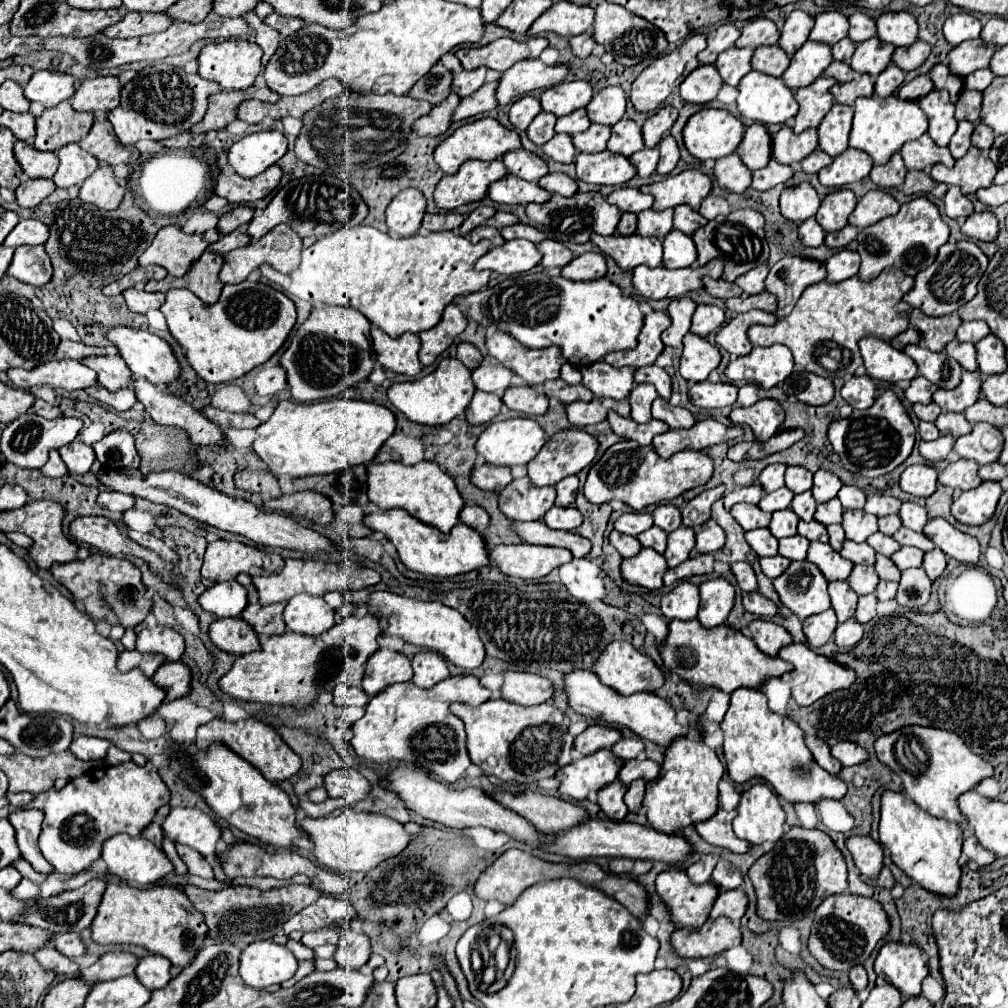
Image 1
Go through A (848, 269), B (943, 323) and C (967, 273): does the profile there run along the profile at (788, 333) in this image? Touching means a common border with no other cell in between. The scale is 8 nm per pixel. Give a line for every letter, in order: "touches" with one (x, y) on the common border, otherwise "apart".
A: touches (841, 281)
B: touches (908, 316)
C: touches (907, 292)

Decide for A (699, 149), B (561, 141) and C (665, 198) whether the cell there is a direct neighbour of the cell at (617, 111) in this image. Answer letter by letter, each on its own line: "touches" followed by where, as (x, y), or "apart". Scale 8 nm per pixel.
A: apart
B: apart
C: apart

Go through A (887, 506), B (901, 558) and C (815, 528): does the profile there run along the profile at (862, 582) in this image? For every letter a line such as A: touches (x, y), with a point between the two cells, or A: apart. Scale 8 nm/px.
A: apart
B: apart
C: apart

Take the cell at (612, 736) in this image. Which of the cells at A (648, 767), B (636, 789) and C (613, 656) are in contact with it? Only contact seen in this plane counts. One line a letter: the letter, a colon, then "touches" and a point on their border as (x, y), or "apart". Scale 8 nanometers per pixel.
A: apart
B: apart
C: apart

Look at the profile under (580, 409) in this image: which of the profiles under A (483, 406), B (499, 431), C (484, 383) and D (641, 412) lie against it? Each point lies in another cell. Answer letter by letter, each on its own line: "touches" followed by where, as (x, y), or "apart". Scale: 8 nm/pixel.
A: apart
B: apart
C: apart
D: touches (629, 406)

